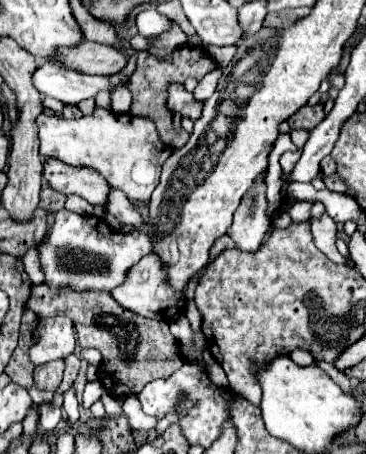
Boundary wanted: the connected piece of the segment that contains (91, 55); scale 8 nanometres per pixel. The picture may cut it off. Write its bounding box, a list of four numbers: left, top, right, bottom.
[58,40,128,76]

